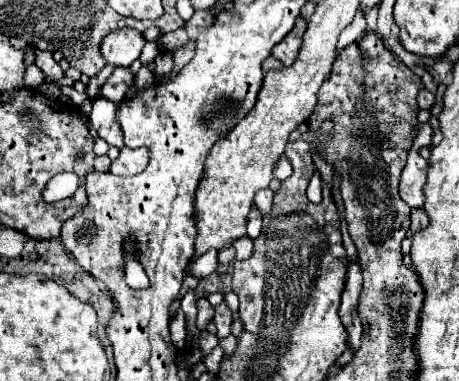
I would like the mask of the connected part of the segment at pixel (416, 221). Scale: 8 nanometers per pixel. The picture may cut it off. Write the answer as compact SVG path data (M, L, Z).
M412 210L412 212L410 212L410 230L416 232L416 230L420 230L420 228L424 228L424 226L428 226L428 216L426 216L426 212L424 212L424 210Z

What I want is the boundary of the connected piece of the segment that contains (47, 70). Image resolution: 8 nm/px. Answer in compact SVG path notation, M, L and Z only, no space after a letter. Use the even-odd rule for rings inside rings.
M34 50L34 54L36 54L36 66L40 66L40 70L46 74L46 82L56 82L64 78L64 70L60 68L60 64L54 62L52 52Z

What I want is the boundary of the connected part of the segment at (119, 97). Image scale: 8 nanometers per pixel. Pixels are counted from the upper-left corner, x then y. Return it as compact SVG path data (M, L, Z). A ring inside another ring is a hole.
M116 68L114 74L108 78L108 82L102 86L100 96L118 104L126 98L126 94L132 88L134 88L134 72L130 68Z

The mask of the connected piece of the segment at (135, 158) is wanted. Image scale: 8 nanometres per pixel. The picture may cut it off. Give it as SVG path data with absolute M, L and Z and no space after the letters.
M122 148L120 156L112 162L109 171L112 174L122 174L122 176L134 176L140 174L148 166L148 150L144 148Z

